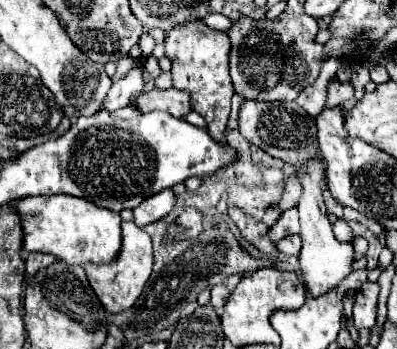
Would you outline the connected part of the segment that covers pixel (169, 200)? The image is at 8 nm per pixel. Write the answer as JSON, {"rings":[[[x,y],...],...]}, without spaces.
{"rings":[[[161,191],[161,195],[153,195],[153,199],[145,199],[145,203],[141,203],[141,207],[135,207],[135,225],[145,227],[149,223],[159,221],[161,217],[165,217],[175,205],[173,199],[173,191]]]}

